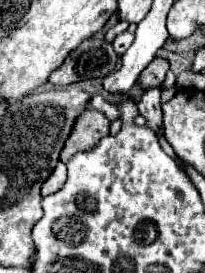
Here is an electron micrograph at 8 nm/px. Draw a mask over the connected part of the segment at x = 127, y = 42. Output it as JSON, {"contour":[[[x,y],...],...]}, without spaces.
{"contour":[[[123,32],[123,34],[119,34],[119,36],[113,40],[113,48],[115,48],[115,52],[121,56],[121,54],[127,52],[127,48],[131,46],[131,42],[133,42],[133,34],[131,34],[131,32]]]}

